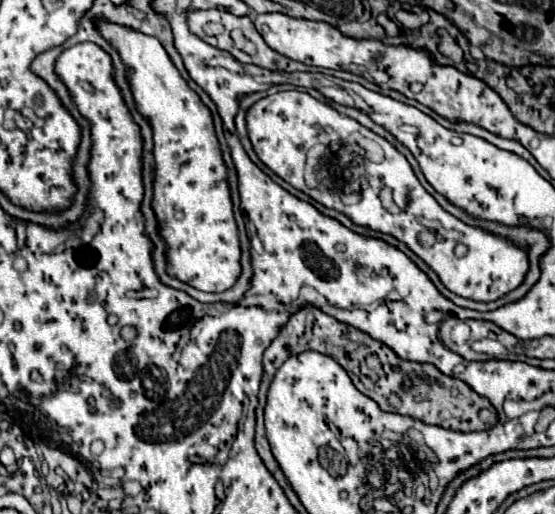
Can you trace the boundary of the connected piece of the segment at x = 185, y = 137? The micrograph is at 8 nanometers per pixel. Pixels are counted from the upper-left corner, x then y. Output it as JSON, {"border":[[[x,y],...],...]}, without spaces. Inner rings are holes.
{"border":[[[94,18],[92,22],[96,30],[100,32],[100,36],[108,40],[110,46],[120,54],[120,60],[128,70],[128,84],[130,84],[136,108],[152,126],[152,134],[154,134],[152,210],[158,220],[156,230],[168,248],[166,250],[168,274],[204,292],[228,290],[236,282],[236,276],[240,276],[240,242],[238,242],[238,228],[232,216],[232,200],[230,200],[230,188],[226,180],[226,166],[222,160],[218,138],[214,134],[210,110],[202,104],[200,96],[180,76],[180,72],[172,64],[170,56],[166,54],[158,38],[146,36],[128,26],[106,22],[102,18]]]}

